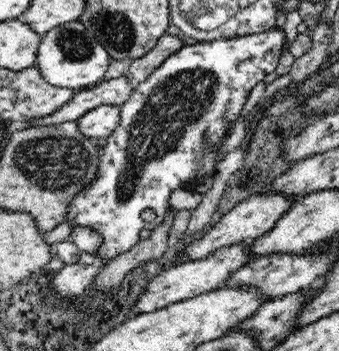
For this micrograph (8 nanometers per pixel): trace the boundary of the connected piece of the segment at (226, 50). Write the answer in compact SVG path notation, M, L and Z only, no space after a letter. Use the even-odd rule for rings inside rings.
M272 27L270 31L242 36L233 39L214 40L184 46L175 54L170 55L145 82L136 84L130 100L120 105L120 122L114 132L108 137L108 143L102 148L101 166L96 176L96 182L79 192L68 207L65 220L72 228L89 226L103 236L104 244L94 252L103 258L116 258L120 252L130 250L138 239L140 230L162 224L166 212L169 210L168 198L176 188L194 191L200 183L193 182L193 177L202 177L207 172L214 172L214 160L222 148L227 137L226 124L234 122L240 112L248 94L256 83L261 82L266 75L276 71L282 46L287 35L283 30ZM204 136L213 144L217 144L213 151L208 151L204 145ZM153 210L155 218L152 221L142 219L142 212Z

